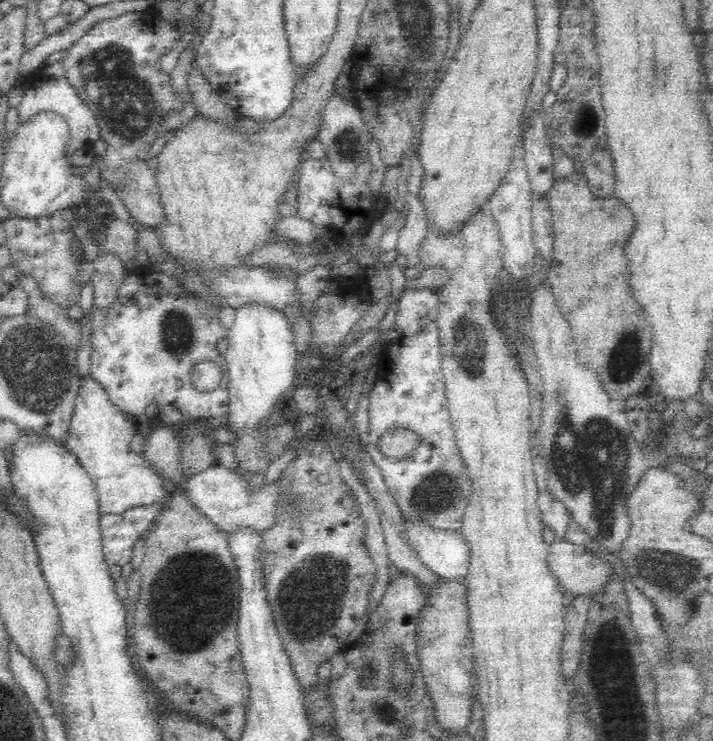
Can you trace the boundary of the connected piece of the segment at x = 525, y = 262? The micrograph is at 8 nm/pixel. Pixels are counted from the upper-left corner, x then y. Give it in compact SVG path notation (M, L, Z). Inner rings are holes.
M516 148L503 182L493 193L492 200L488 201L488 206L490 206L488 212L494 214L493 219L496 220L496 229L499 230L498 238L500 239L501 248L498 256L506 266L510 267L514 276L522 276L530 270L535 254L534 250L536 249L533 243L530 190L531 182L523 160L523 153L522 150Z

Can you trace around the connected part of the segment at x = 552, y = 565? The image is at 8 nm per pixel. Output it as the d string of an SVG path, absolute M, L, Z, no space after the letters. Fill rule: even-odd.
M554 540L547 546L547 570L563 592L573 595L596 592L609 565L597 557L595 548Z

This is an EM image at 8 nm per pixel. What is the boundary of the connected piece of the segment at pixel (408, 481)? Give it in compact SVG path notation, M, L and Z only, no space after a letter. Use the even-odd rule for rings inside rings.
M432 289L407 290L401 295L398 302L398 310L394 314L394 326L392 330L396 338L392 340L392 346L384 345L382 356L379 359L377 379L374 387L369 392L368 401L368 442L365 449L374 461L376 469L382 475L384 487L390 494L395 506L398 506L406 528L430 528L435 532L462 532L464 530L464 518L466 510L472 504L474 487L470 476L467 462L458 446L455 432L451 421L451 412L445 393L445 378L443 375L443 364L441 357L440 316L442 302L438 293ZM396 347L396 354L388 355L390 349ZM392 426L409 426L422 437L423 451L416 454L415 463L407 467L395 467L388 459L384 459L376 449L376 438L382 430Z

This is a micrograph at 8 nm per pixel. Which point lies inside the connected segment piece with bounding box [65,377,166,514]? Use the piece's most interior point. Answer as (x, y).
(99, 438)

